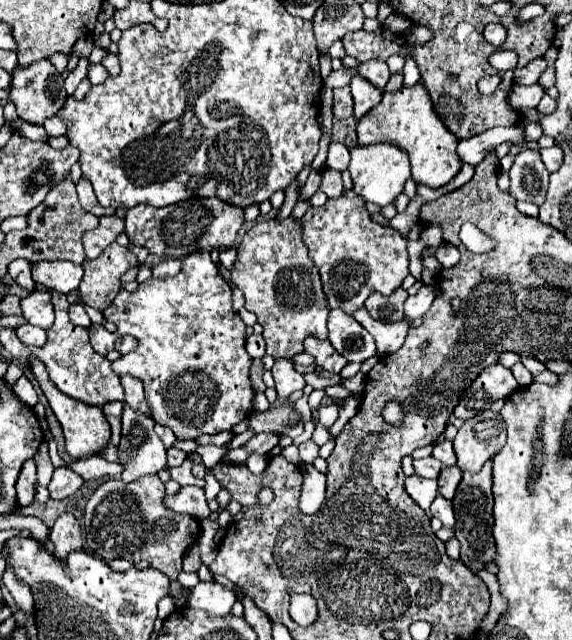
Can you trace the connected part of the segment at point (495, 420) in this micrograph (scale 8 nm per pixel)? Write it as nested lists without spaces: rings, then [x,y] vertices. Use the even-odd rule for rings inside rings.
[[[485,411],[483,415],[467,419],[453,439],[457,465],[463,471],[477,473],[505,445],[505,437],[505,423],[499,413]]]

